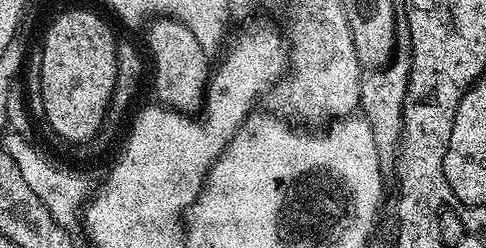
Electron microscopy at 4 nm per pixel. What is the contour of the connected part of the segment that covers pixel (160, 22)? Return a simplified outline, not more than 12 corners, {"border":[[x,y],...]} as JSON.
{"border":[[173,17],[147,28],[157,101],[199,113],[209,53]]}

